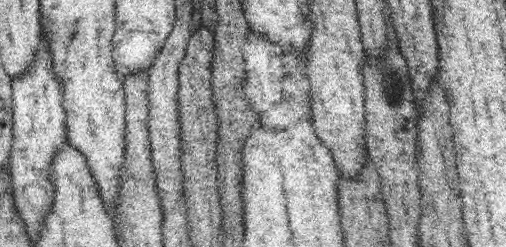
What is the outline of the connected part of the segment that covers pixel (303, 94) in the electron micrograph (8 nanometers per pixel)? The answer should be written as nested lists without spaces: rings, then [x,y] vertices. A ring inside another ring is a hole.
[[[285,80],[284,98],[272,106],[272,112],[261,117],[261,124],[270,129],[285,129],[294,126],[298,121],[311,118],[310,80]]]

